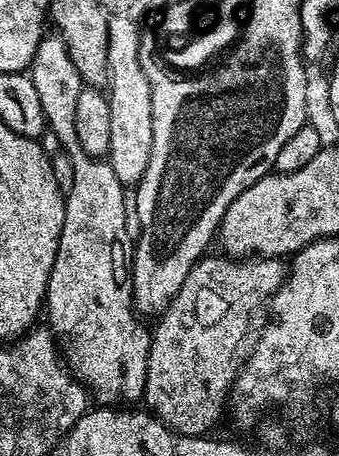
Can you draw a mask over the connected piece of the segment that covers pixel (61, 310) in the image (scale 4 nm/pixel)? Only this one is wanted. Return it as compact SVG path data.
M44 34L40 40L29 74L41 101L46 130L57 135L57 141L72 162L74 180L73 187L65 195L65 221L61 225L57 257L47 282L45 319L47 315L49 330L61 344L71 374L87 388L94 402L99 405L131 405L134 399L139 401L143 398L152 332L143 328L144 320L135 310L135 294L131 288L132 256L125 233L125 188L121 181L117 181L117 173L113 173L106 158L85 153L77 141L77 97L85 84L77 73L77 65L73 65L62 34L54 34Z

